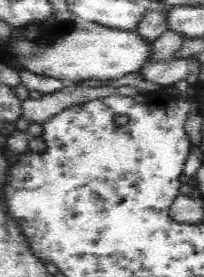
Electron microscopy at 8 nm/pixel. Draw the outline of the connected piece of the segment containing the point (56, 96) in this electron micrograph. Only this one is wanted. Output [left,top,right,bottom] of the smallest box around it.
[21,83,138,126]

